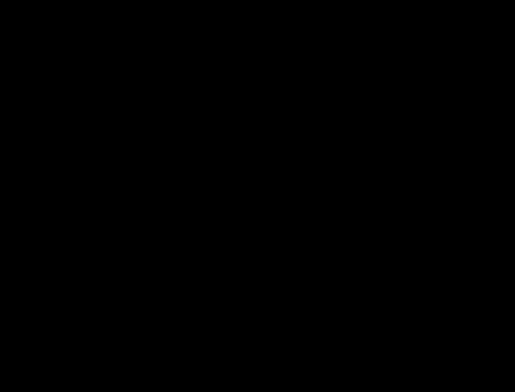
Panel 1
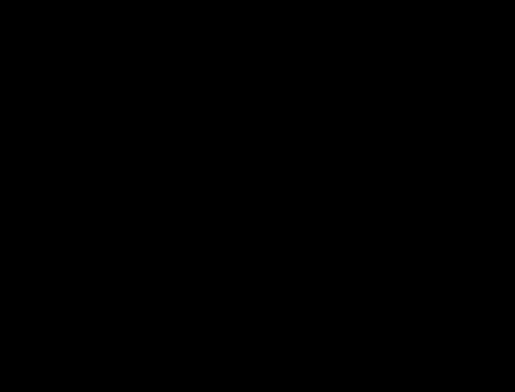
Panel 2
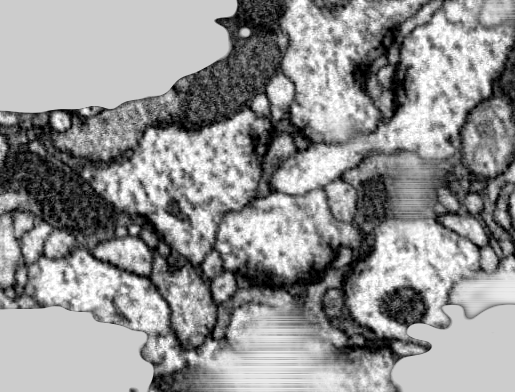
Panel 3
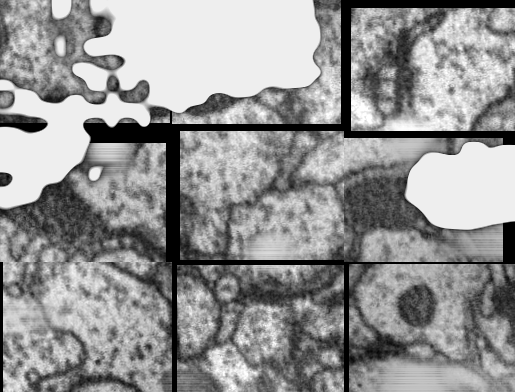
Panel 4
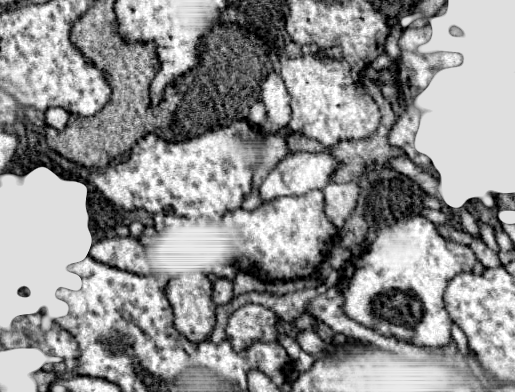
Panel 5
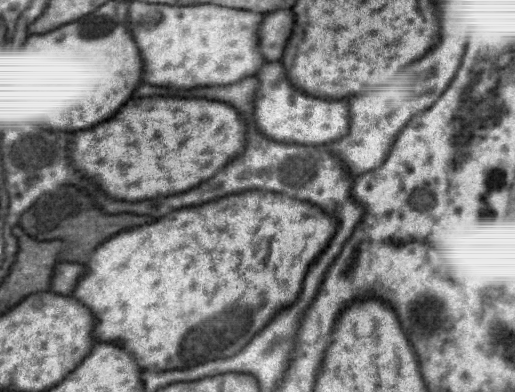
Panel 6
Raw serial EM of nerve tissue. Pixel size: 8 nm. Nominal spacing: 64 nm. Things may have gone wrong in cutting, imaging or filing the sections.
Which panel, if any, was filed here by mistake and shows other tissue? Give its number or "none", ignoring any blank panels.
6

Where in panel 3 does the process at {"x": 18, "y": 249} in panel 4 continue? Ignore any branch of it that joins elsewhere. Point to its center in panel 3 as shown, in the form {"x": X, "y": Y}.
{"x": 24, "y": 224}

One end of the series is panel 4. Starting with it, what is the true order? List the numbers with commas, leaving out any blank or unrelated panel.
4, 3, 5

